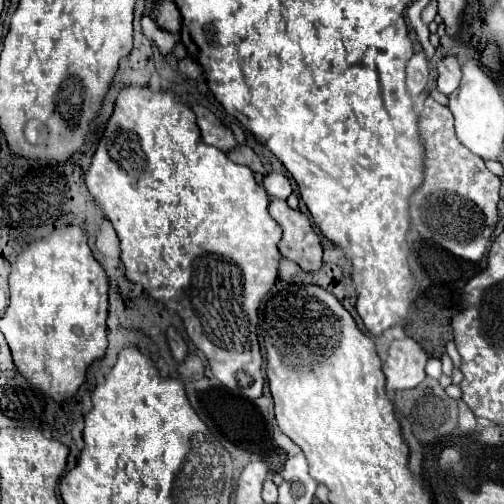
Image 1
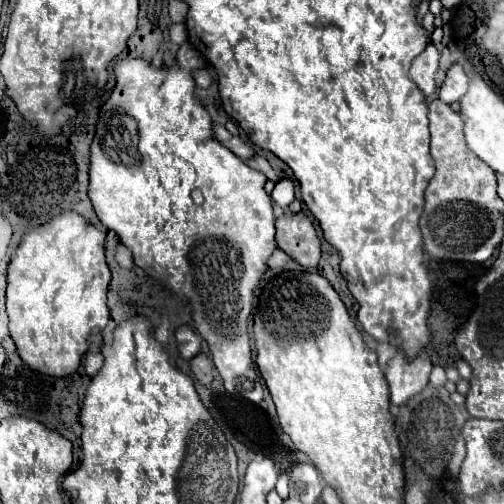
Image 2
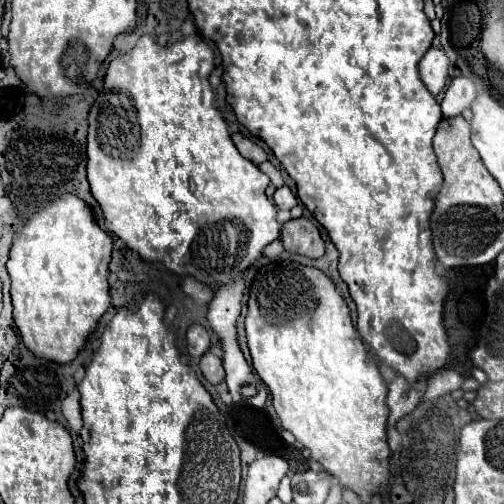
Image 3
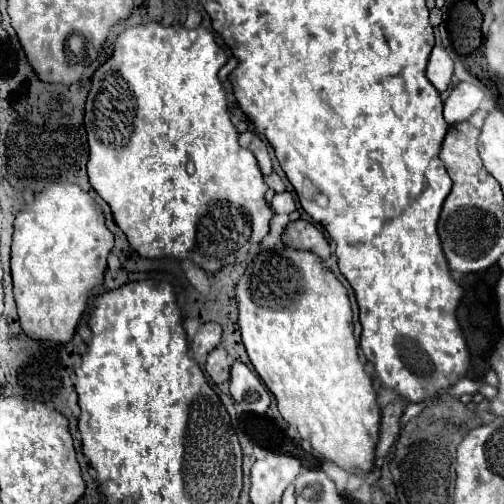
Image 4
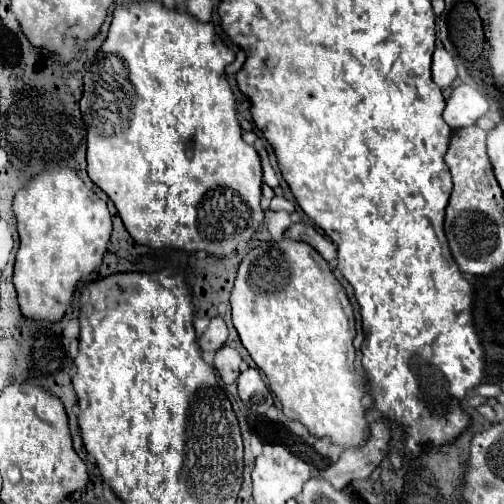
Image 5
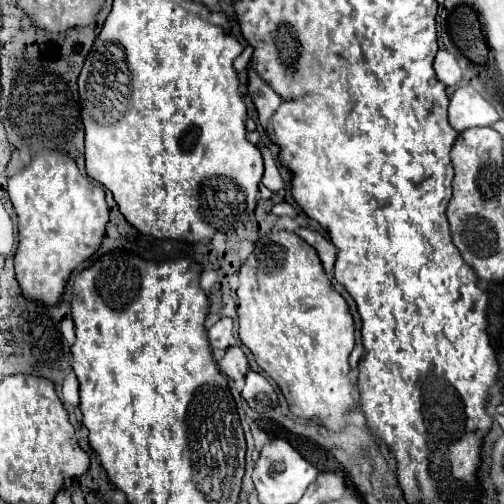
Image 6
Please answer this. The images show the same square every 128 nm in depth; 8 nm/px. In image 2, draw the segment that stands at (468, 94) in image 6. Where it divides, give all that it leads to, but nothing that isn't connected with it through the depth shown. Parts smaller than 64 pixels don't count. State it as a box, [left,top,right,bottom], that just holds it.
[440,64,468,104]

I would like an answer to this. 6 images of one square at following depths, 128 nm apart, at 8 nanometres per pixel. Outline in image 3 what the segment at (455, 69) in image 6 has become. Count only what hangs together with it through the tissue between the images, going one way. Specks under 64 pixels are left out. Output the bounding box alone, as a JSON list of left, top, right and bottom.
[418,48,448,96]

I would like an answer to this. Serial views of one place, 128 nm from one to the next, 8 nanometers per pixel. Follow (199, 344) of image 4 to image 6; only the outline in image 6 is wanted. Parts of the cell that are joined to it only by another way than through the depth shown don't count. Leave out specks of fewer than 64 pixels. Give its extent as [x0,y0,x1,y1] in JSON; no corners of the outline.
[208,318,236,350]

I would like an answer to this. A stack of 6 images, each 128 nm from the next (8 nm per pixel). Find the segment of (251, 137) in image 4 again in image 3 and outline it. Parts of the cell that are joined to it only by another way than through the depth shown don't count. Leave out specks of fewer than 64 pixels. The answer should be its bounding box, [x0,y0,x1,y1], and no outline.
[232,132,268,164]

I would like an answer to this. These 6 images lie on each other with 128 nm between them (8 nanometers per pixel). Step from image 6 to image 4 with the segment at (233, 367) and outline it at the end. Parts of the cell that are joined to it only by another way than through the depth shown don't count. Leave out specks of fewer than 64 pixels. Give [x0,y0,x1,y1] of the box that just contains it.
[206,348,232,384]

